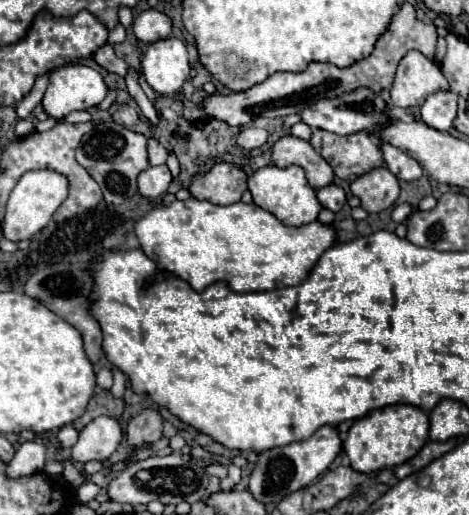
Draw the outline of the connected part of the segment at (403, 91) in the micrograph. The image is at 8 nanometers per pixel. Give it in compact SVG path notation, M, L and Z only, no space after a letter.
M409 51L399 67L391 87L391 103L395 107L421 107L427 95L435 91L449 91L449 83L441 69L433 65L419 51Z

